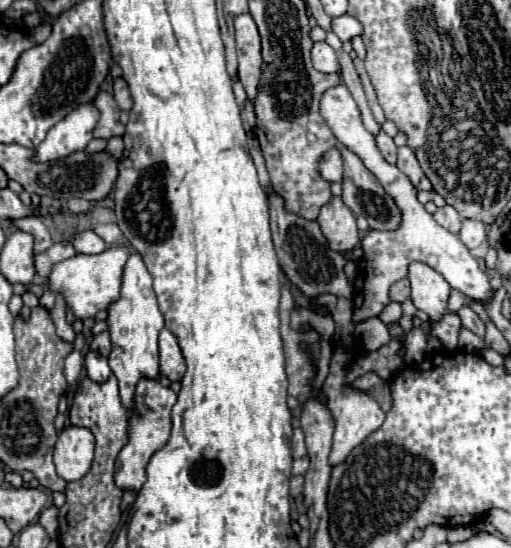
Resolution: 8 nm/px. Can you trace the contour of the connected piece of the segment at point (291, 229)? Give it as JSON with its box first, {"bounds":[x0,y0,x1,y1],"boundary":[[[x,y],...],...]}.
{"bounds":[268,193,352,299],"boundary":[[[278,193],[268,197],[270,203],[270,227],[272,227],[272,241],[278,253],[278,261],[286,277],[300,293],[308,299],[332,293],[332,295],[352,295],[352,287],[348,285],[344,265],[346,257],[342,253],[334,253],[326,243],[326,237],[320,231],[318,221],[306,221],[300,215],[286,209],[284,199]]]}

